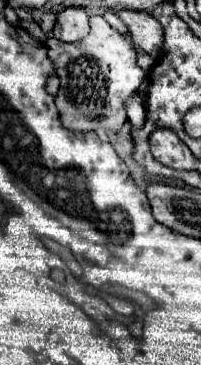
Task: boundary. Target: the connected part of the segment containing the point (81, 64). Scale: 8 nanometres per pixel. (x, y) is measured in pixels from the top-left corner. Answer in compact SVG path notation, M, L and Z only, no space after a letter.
M102 17L90 19L90 33L82 41L66 43L56 37L46 39L48 57L54 61L60 77L60 89L56 93L56 107L62 119L62 125L70 131L118 131L122 123L126 121L124 101L138 91L142 79L146 73L136 65L136 51L130 39L120 35L116 29L112 29Z

